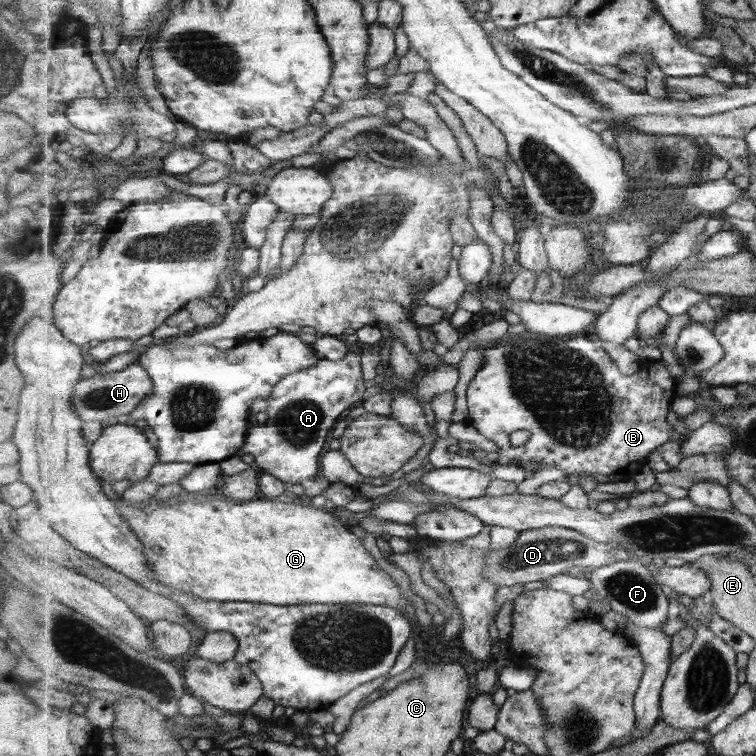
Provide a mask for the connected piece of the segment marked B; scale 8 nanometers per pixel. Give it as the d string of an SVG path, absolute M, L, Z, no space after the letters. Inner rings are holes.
M519 336L509 338L495 344L491 347L483 348L485 350L485 359L483 359L483 367L479 369L479 373L475 375L475 378L469 384L468 391L466 392L468 414L467 421L475 426L481 434L485 434L489 440L493 440L497 446L499 446L499 458L498 463L501 465L511 465L511 462L515 460L519 461L519 466L525 469L527 475L534 474L547 466L559 466L562 470L568 473L568 477L571 479L575 475L588 474L593 477L597 484L611 483L631 479L634 474L640 471L640 469L647 465L647 458L653 450L657 450L659 446L663 446L665 442L669 442L676 436L674 434L675 427L671 426L667 422L667 414L671 410L671 402L673 402L675 394L675 385L677 380L671 376L671 372L667 370L665 362L662 358L658 361L643 362L641 368L627 376L621 372L617 362L609 356L609 353L603 349L603 345L598 341L589 340L585 336L574 337L571 339L562 338L541 338L541 337L527 337ZM517 430L528 430L530 432L529 439L525 444L513 448L513 452L506 452L511 450L511 434L517 432Z

